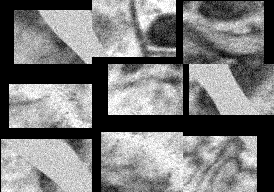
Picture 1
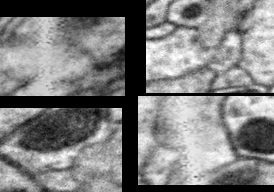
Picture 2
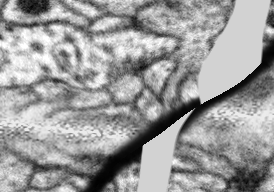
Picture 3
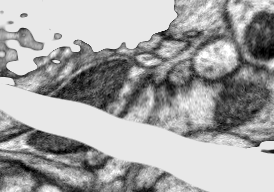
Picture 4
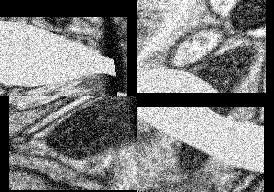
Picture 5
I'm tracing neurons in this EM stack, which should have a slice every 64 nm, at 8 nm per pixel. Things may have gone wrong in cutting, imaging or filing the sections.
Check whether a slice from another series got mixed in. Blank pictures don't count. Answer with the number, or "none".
none

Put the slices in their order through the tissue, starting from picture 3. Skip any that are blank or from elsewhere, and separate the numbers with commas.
3, 5, 4, 1, 2

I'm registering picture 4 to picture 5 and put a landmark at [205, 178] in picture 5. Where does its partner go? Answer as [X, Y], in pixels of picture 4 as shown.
[241, 136]

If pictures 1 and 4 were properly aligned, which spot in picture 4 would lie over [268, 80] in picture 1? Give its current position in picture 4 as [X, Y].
[263, 107]

